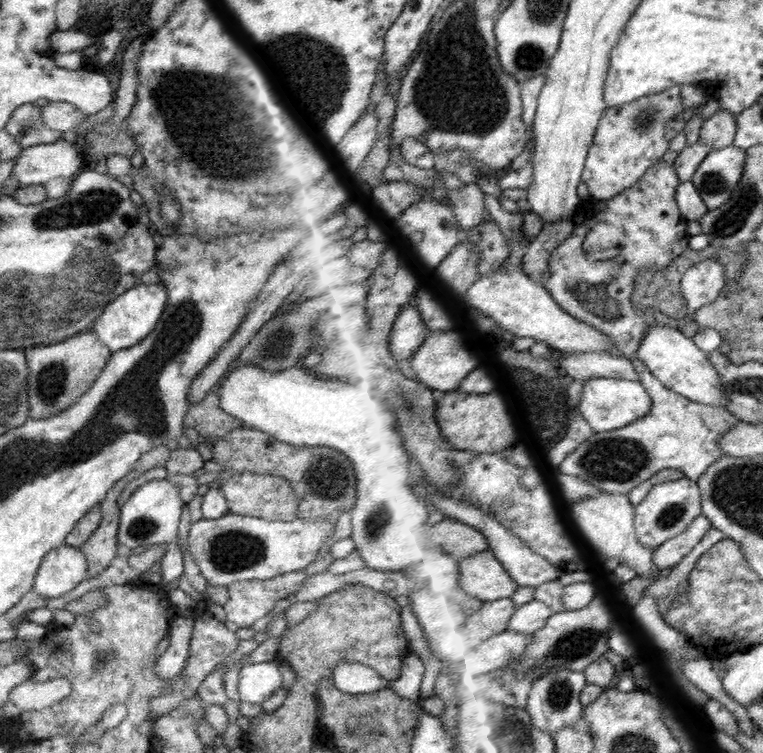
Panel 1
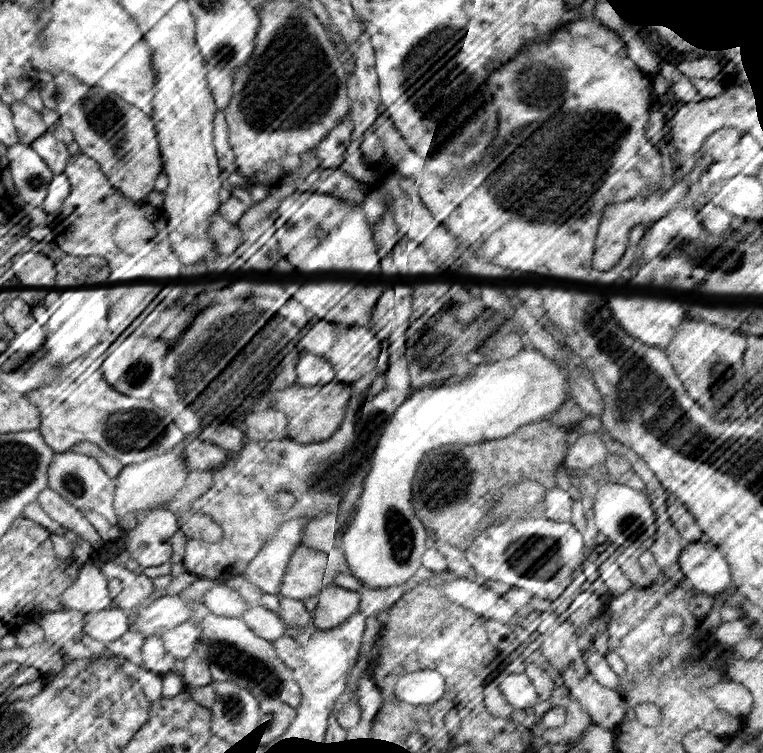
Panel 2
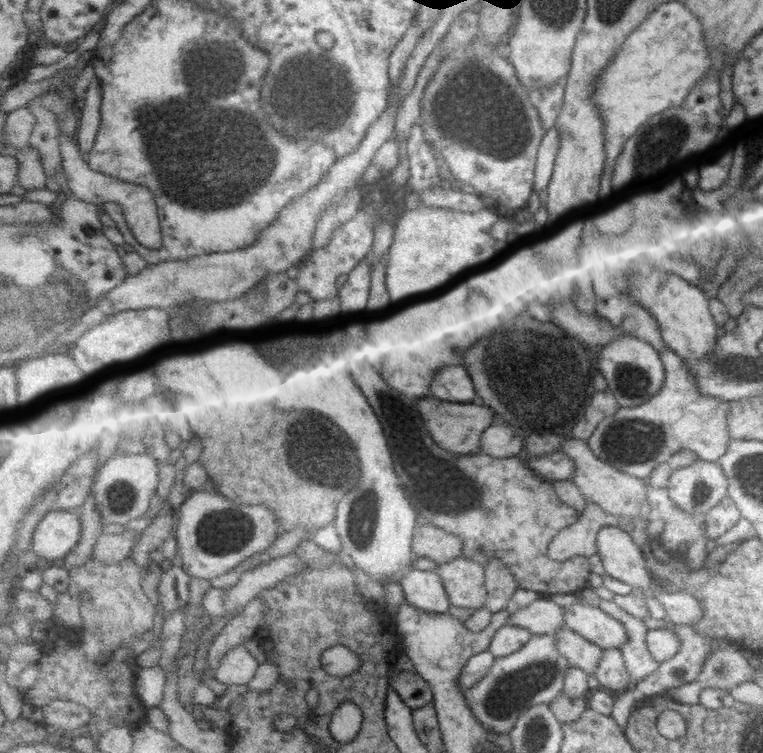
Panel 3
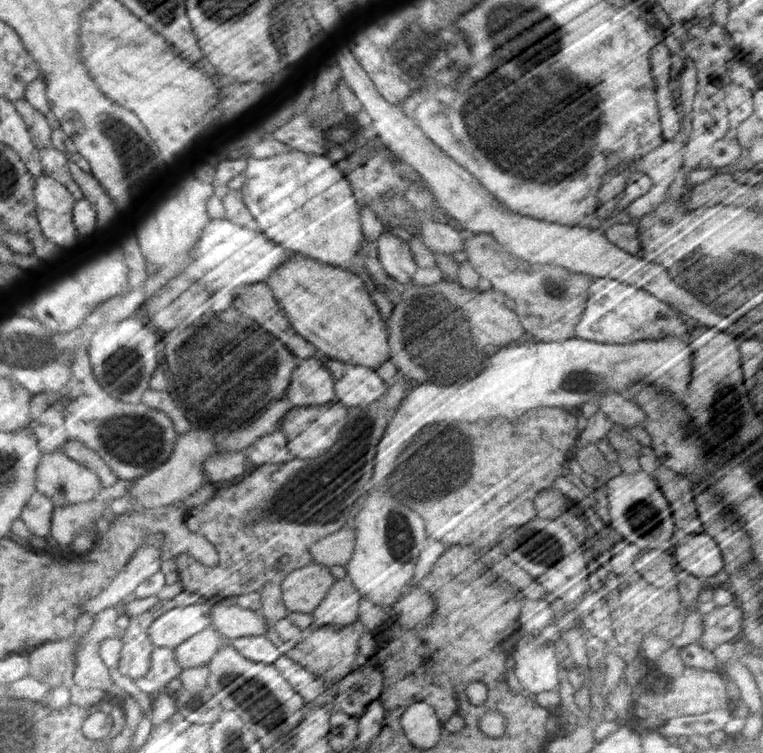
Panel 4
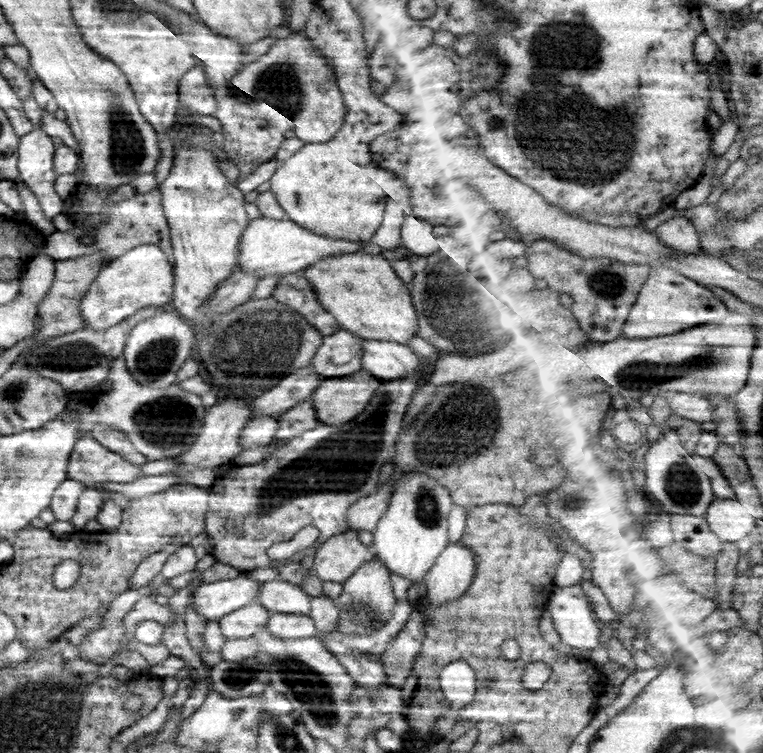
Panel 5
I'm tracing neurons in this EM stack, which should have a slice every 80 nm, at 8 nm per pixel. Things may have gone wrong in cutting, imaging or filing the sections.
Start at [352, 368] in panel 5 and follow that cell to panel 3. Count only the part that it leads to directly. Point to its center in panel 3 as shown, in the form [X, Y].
[454, 384]

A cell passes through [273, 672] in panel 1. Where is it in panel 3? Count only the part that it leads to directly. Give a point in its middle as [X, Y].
[242, 666]

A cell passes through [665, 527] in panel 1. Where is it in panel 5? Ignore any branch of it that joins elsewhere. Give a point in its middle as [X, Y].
[89, 465]

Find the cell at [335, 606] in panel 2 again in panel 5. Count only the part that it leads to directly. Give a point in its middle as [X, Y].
[370, 587]

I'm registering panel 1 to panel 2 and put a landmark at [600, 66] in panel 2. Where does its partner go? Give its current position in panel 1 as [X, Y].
[184, 33]

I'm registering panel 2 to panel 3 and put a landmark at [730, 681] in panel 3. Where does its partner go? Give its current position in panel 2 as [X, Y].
[45, 660]

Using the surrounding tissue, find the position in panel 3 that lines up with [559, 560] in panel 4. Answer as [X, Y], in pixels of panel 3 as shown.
[202, 546]

